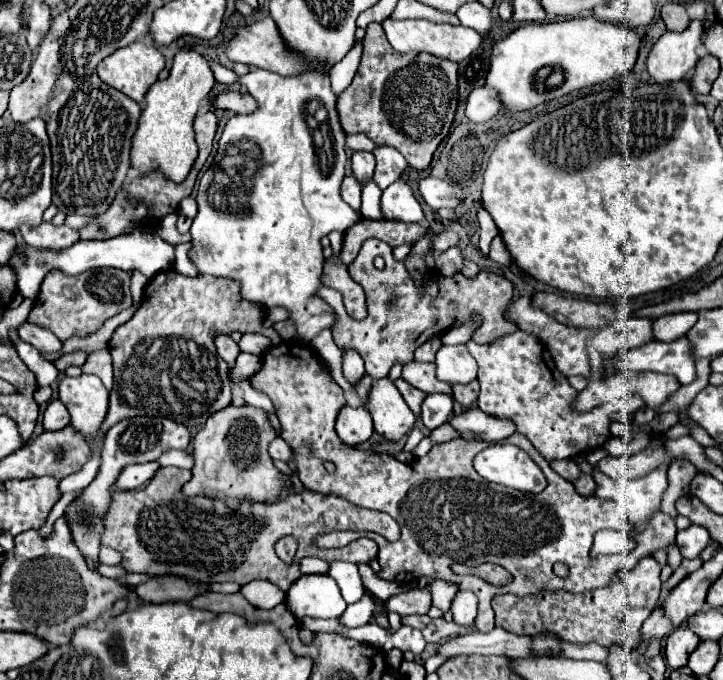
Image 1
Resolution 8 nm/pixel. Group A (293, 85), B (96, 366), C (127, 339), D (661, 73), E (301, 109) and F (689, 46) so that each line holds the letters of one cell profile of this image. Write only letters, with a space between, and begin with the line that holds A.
A E
B
C
D F

